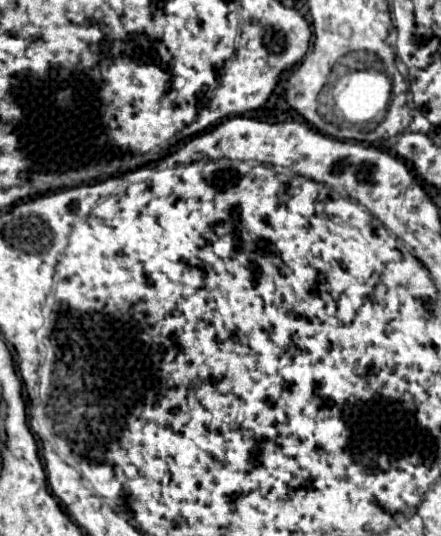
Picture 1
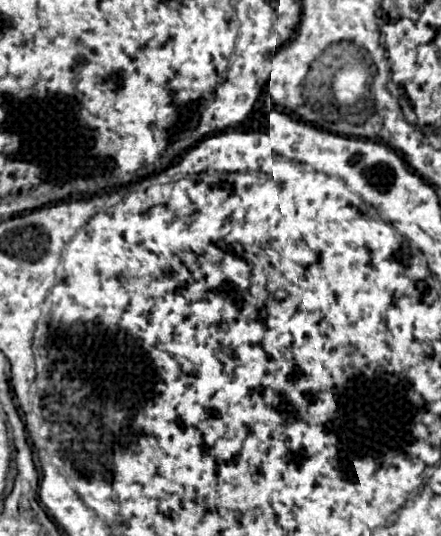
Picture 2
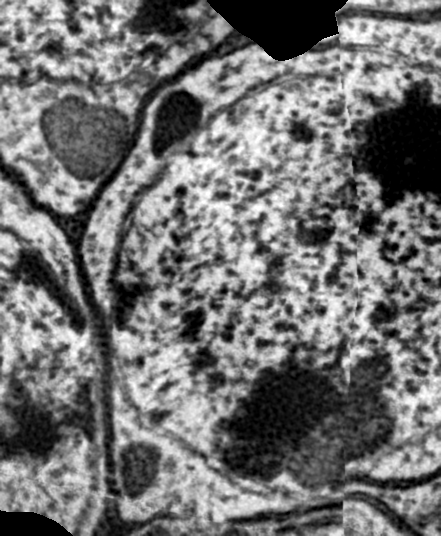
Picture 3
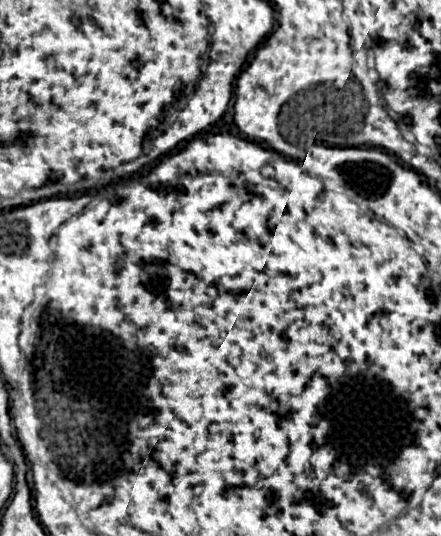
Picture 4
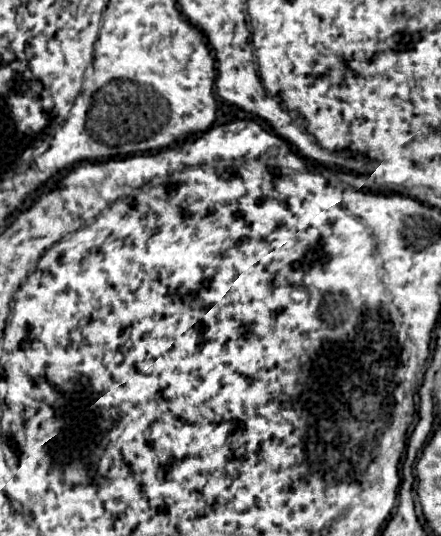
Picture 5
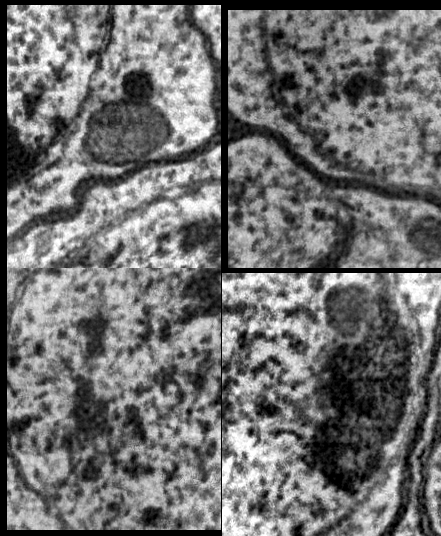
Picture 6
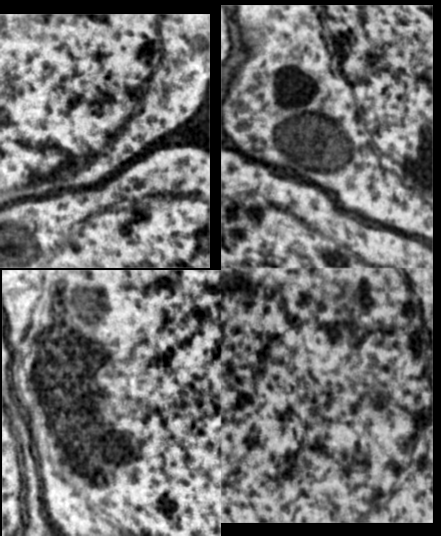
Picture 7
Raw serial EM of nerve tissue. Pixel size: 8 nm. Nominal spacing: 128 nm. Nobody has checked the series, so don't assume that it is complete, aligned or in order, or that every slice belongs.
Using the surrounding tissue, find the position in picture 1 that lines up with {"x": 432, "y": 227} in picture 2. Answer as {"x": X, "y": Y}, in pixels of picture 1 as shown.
{"x": 434, "y": 239}

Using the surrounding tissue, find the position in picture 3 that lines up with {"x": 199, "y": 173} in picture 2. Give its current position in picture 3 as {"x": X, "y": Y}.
{"x": 112, "y": 279}

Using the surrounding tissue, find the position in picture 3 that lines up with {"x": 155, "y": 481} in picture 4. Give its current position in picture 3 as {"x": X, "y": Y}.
{"x": 422, "y": 375}

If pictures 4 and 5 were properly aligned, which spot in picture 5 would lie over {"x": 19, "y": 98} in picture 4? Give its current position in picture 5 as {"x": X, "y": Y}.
{"x": 424, "y": 81}

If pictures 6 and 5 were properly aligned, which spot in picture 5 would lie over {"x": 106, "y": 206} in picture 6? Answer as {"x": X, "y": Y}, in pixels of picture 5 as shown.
{"x": 108, "y": 195}

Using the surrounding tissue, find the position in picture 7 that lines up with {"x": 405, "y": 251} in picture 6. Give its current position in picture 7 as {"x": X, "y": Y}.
{"x": 31, "y": 256}

